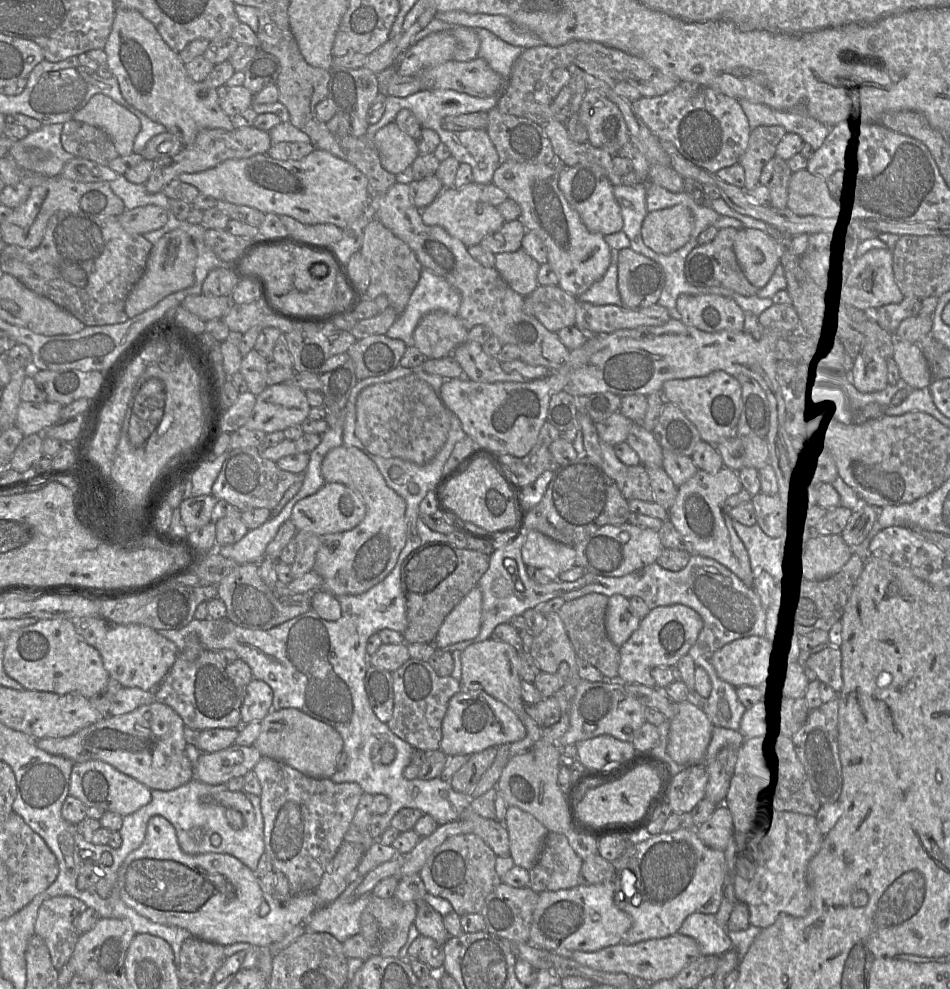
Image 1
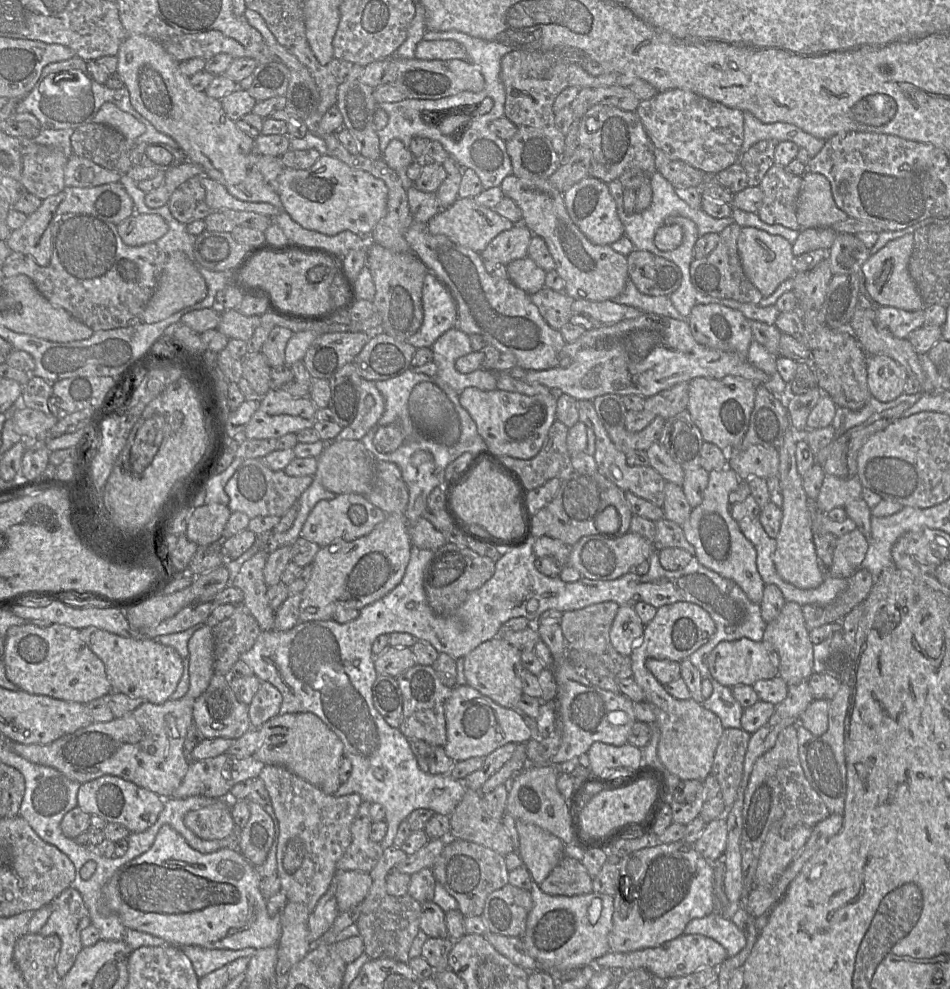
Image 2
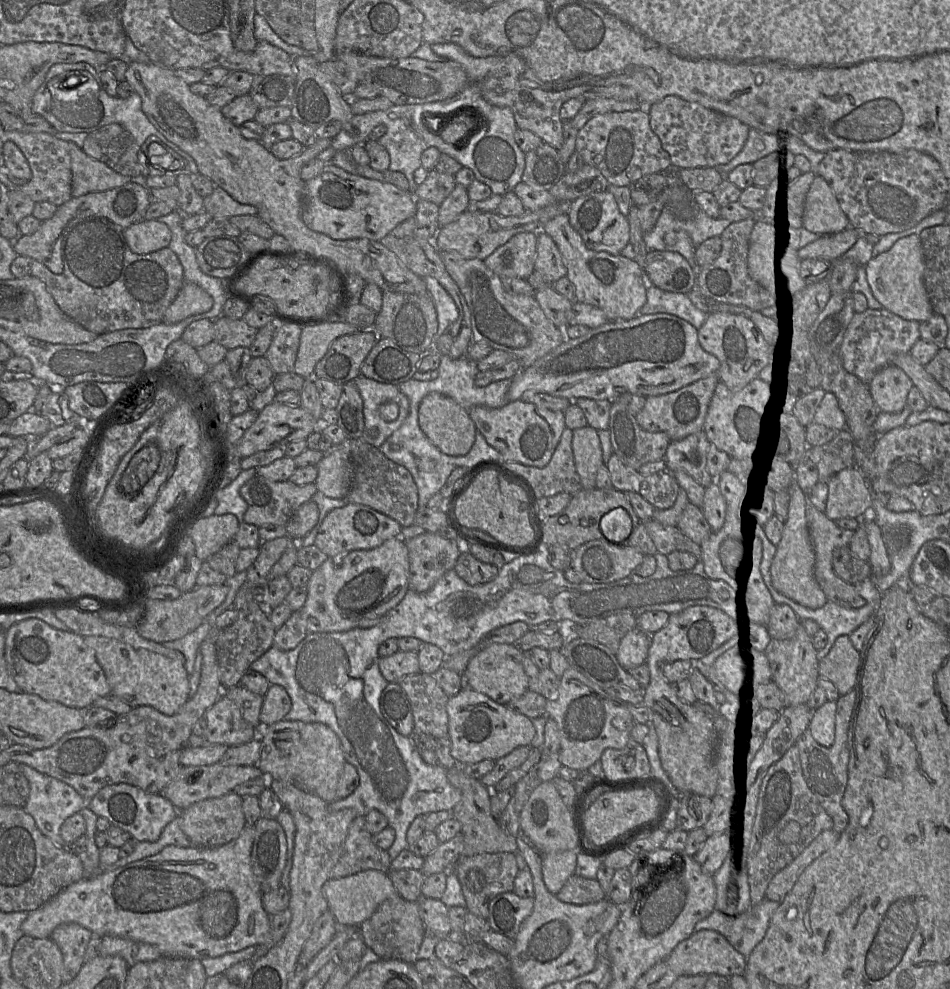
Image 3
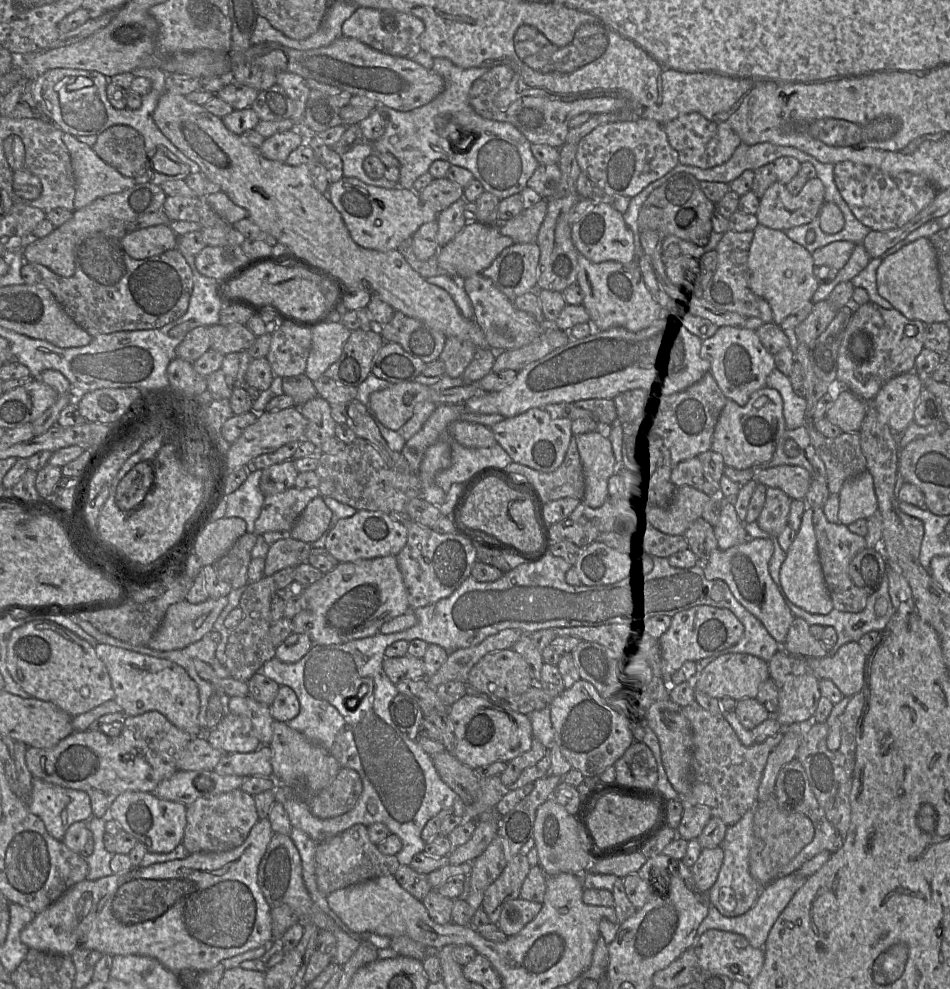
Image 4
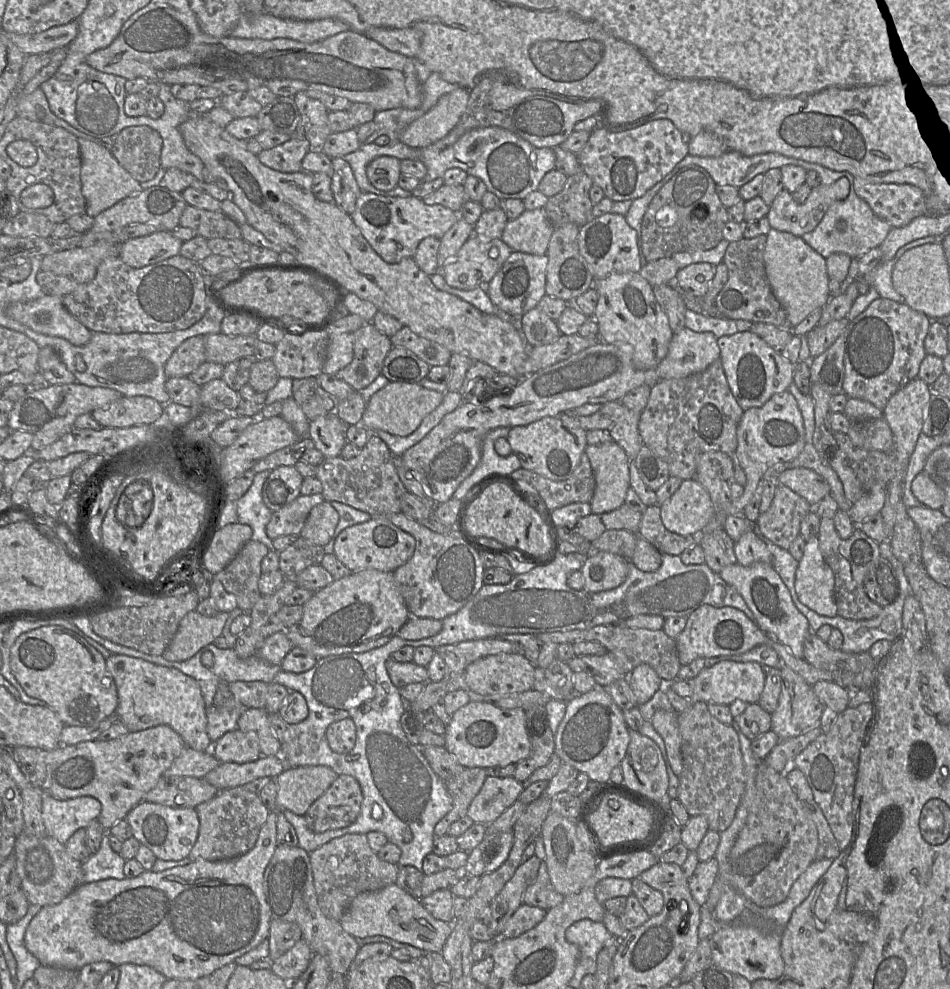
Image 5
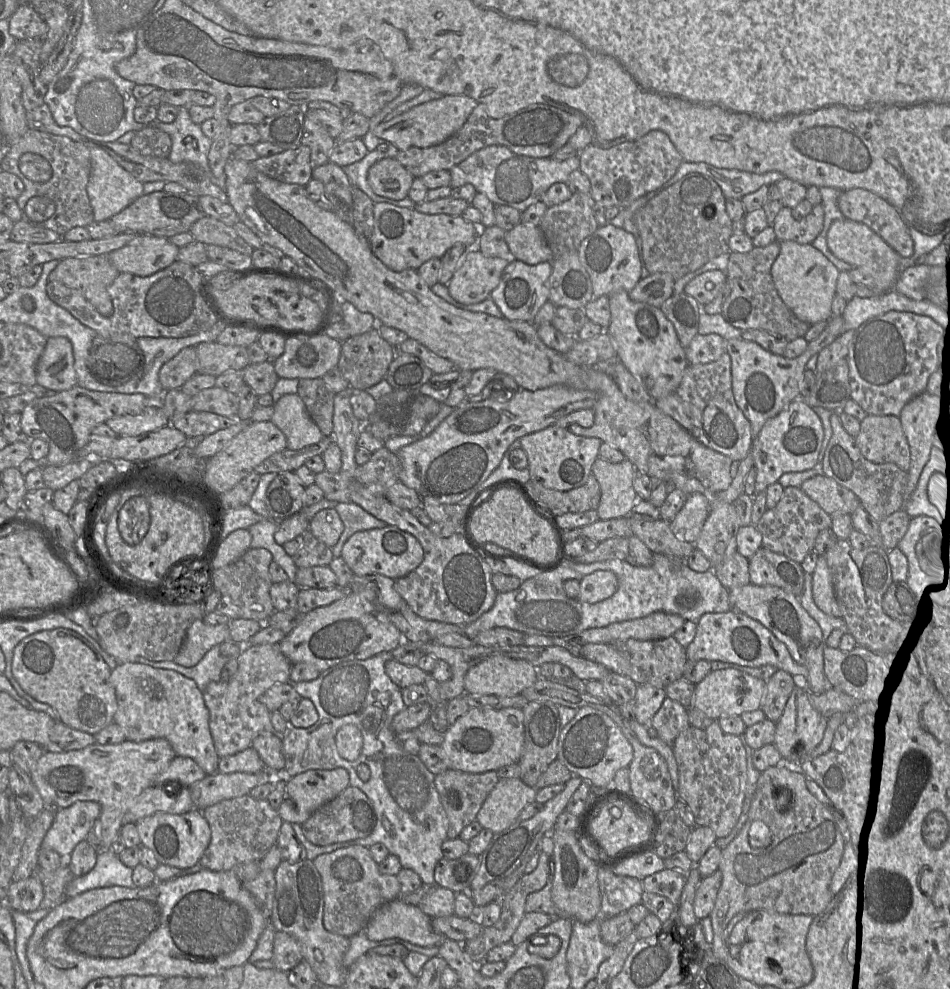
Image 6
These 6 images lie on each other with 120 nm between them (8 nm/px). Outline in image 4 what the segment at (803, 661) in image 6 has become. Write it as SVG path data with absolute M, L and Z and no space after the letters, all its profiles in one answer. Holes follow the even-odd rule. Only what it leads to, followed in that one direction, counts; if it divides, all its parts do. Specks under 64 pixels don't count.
M749 538L728 549L713 551L704 563L704 573L709 580L723 580L734 597L764 625L779 645L785 642L795 615L787 606L778 585L769 573L773 555L773 542L767 538Z

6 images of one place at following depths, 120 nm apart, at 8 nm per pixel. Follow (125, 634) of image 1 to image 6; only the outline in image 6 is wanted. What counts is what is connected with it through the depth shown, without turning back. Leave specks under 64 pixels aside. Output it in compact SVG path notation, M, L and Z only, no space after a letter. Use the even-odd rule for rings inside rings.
M127 662L111 671L111 682L118 704L114 722L123 729L127 740L166 739L177 756L193 759L206 775L218 772L220 757L210 732L209 711L194 680L176 671Z

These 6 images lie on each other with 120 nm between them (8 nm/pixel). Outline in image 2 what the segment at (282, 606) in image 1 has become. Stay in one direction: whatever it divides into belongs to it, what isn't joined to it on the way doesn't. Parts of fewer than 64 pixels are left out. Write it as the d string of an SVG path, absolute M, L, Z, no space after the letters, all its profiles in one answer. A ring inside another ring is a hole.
M263 549L241 567L233 585L243 592L242 605L256 619L262 631L274 630L275 611L267 597L264 567L270 552Z

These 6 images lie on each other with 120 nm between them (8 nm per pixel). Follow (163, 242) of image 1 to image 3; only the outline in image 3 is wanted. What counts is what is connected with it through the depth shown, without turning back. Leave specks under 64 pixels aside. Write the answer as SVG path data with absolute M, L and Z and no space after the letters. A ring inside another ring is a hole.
M185 282L177 297L166 310L162 323L174 324L191 315L209 311L212 297L193 282Z

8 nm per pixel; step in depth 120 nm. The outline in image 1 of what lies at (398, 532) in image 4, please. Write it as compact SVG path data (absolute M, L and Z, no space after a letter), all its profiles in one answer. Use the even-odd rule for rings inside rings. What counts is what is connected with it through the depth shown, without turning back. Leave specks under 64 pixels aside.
M324 483L316 493L295 503L290 520L297 530L321 536L351 530L364 519L365 514L366 507L363 500L352 489L340 483Z

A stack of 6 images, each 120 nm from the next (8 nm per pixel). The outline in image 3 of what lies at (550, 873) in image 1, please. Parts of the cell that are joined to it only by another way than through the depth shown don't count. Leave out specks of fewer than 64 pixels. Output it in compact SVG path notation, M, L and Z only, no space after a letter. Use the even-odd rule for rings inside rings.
M572 875L563 885L556 897L567 903L584 905L606 898L606 894L596 879Z

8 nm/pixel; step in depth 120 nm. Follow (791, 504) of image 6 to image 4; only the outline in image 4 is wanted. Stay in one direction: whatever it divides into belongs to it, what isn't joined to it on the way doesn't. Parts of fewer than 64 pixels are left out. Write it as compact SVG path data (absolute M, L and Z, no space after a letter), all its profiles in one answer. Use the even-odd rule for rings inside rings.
M767 487L765 503L757 518L760 528L777 537L788 525L791 501L782 490Z

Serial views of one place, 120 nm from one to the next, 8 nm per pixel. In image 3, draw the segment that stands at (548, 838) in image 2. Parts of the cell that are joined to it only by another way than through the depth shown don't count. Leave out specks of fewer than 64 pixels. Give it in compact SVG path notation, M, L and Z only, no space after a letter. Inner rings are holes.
M576 850L540 853L543 881L550 893L556 895L565 882L575 874L577 853Z

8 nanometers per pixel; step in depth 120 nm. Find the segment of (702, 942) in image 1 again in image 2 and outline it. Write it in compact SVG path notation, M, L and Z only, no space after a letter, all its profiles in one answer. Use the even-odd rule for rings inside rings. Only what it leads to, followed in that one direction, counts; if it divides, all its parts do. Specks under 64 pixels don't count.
M718 912L691 920L683 934L701 934L720 943L729 957L739 953L746 945L744 930Z

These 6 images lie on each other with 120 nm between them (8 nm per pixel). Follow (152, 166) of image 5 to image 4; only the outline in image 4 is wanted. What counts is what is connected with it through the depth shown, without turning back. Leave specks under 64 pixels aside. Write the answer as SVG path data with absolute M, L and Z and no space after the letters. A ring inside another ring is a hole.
M131 126L109 127L97 135L92 148L104 162L126 177L137 178L148 168L144 138Z

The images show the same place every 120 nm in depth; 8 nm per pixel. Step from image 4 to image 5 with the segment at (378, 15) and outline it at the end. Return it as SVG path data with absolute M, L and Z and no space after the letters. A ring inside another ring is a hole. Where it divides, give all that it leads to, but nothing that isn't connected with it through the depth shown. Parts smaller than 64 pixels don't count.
M371 27L366 35L392 52L409 58L416 57L422 33L414 28Z

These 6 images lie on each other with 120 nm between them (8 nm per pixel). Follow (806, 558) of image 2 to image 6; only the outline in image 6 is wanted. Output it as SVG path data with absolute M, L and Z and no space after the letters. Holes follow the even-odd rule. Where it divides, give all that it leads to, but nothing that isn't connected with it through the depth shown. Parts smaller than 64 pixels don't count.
M819 556L812 574L812 597L816 606L827 615L840 617L830 571L825 556Z

